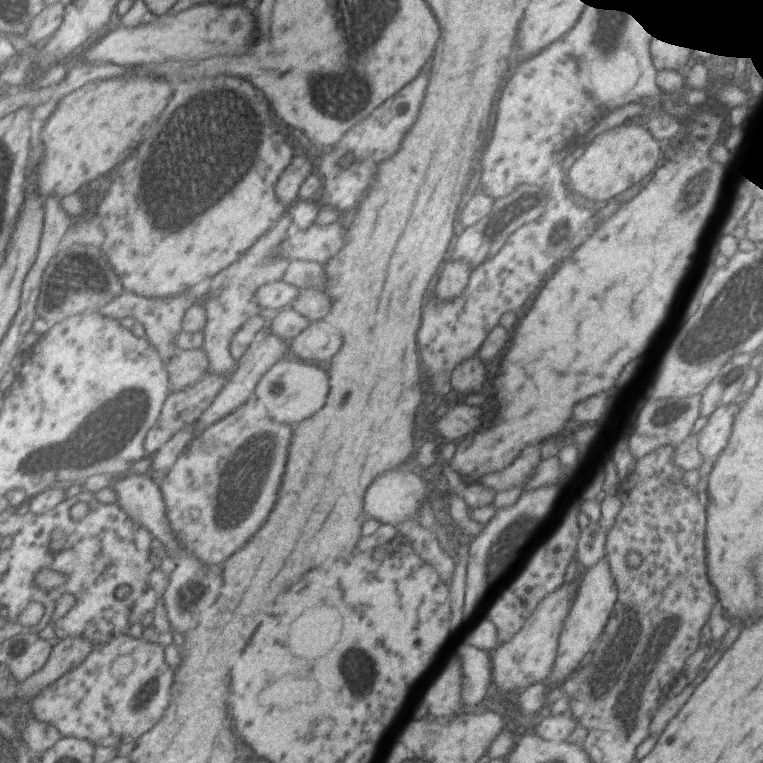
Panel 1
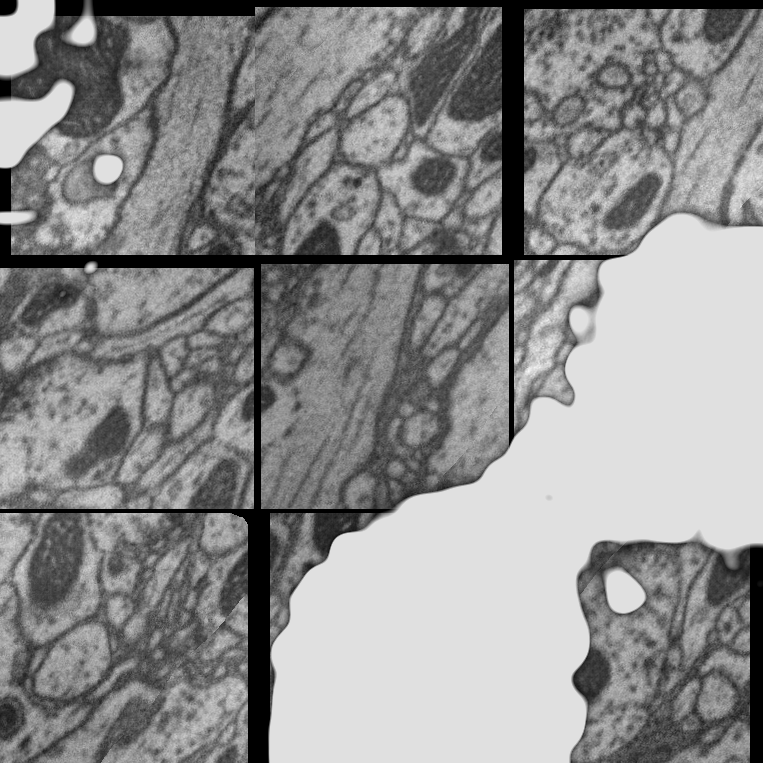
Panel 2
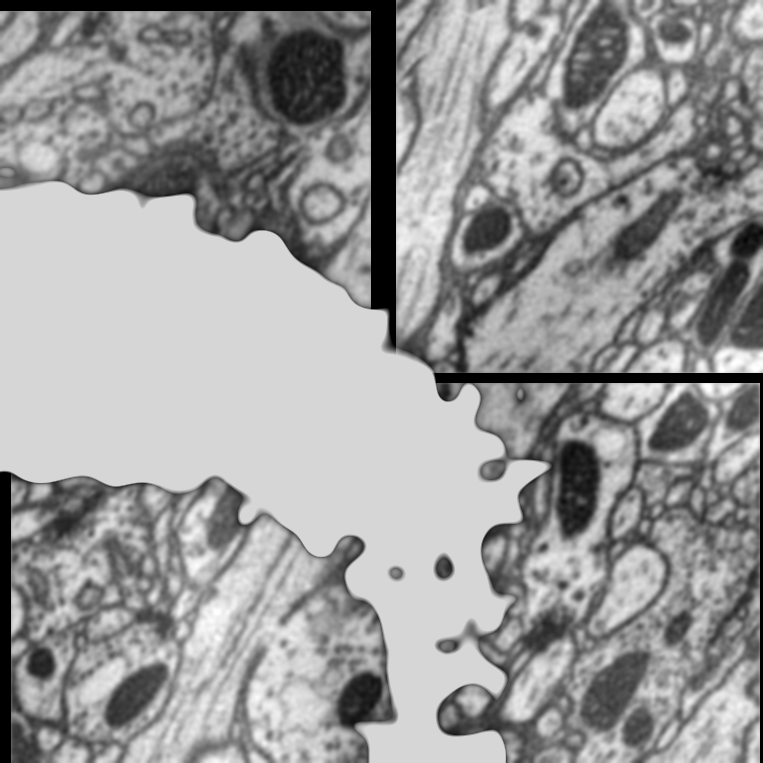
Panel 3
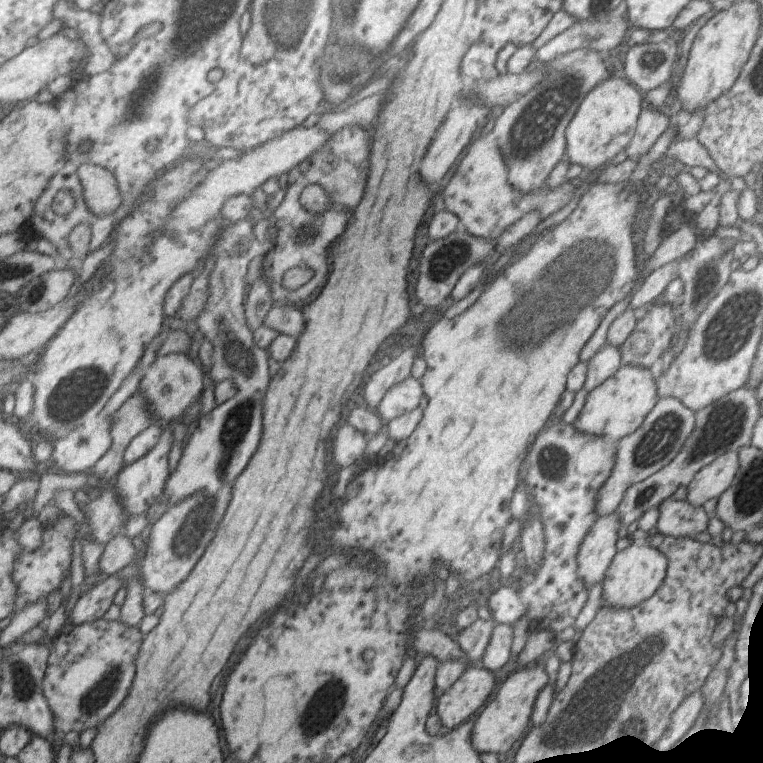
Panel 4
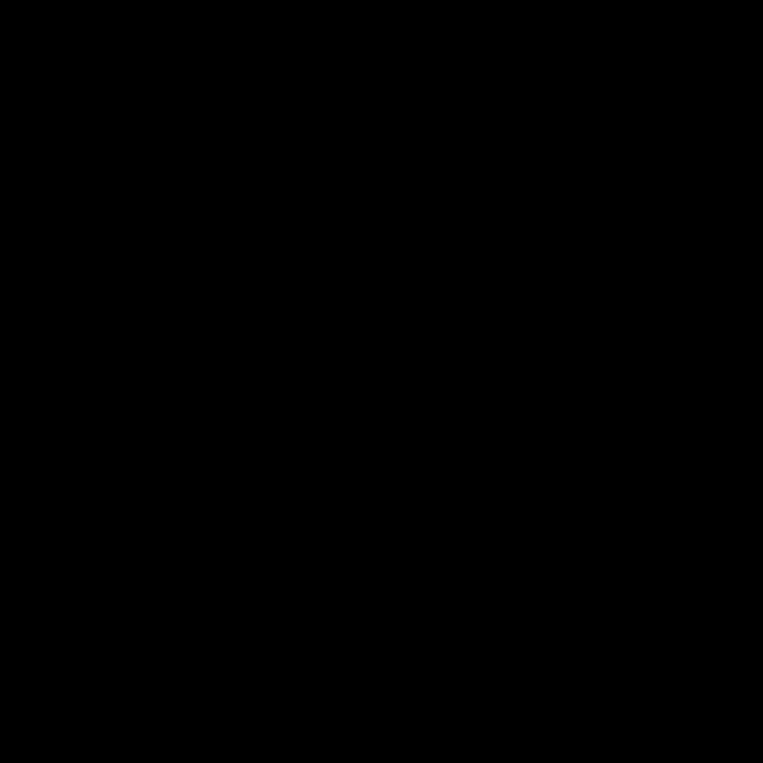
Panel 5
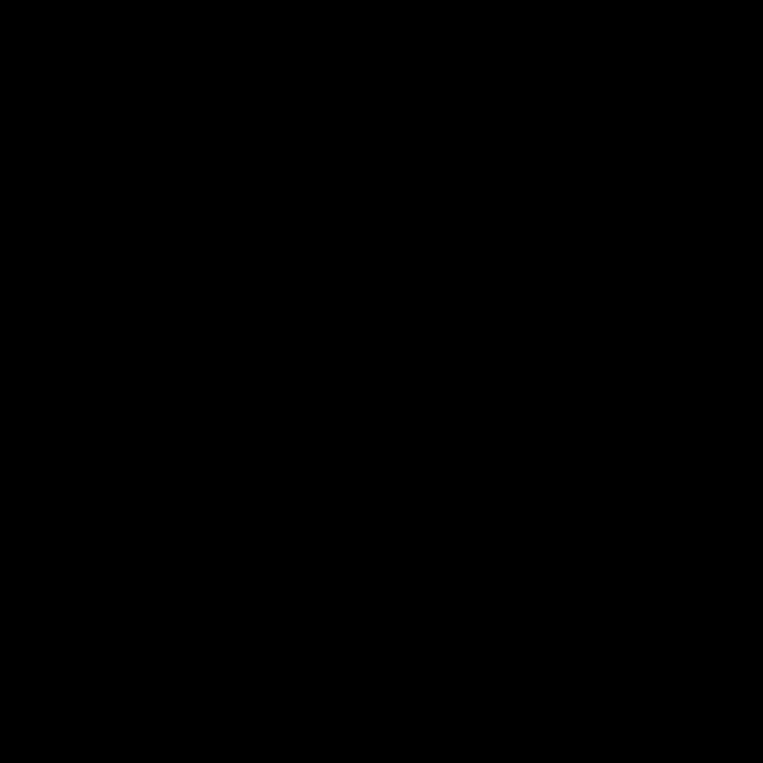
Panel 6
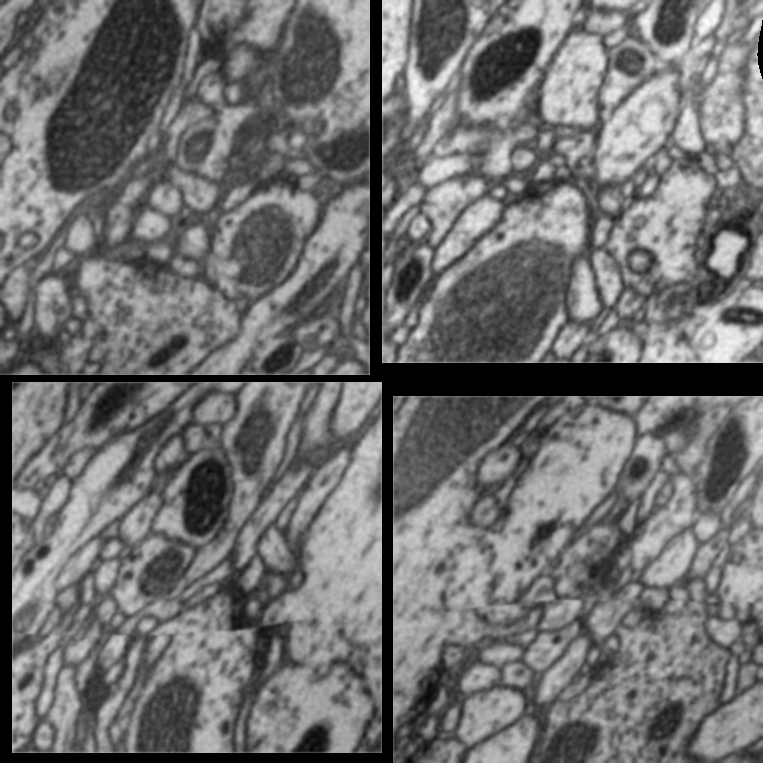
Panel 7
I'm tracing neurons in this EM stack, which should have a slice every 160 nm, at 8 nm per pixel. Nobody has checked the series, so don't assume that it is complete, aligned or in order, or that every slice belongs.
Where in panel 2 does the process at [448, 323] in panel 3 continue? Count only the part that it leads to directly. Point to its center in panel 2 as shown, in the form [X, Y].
[432, 306]

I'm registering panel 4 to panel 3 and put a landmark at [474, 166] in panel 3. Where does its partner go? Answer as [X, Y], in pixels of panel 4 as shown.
[444, 187]

